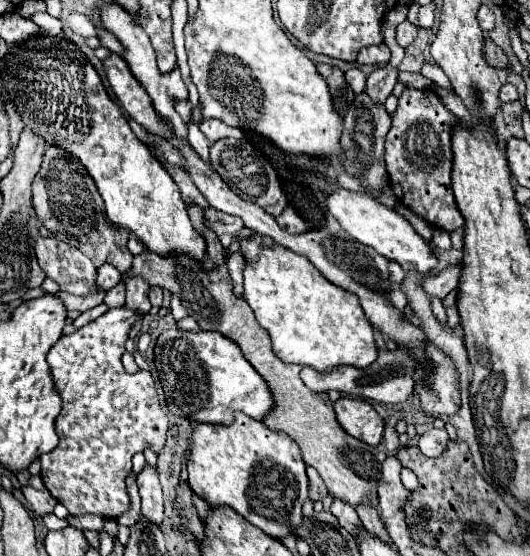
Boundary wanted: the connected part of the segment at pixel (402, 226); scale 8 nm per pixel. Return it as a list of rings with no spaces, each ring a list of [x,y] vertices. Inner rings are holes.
[[[337,189],[329,195],[325,195],[325,207],[327,211],[339,221],[339,225],[359,243],[373,247],[377,253],[385,255],[391,261],[397,261],[403,269],[413,269],[419,273],[429,273],[435,269],[437,259],[425,239],[421,239],[411,223],[401,217],[397,211],[381,205],[375,197],[367,193],[353,193],[347,189]]]

